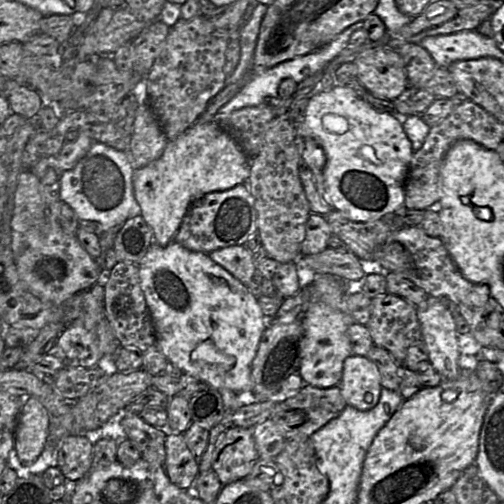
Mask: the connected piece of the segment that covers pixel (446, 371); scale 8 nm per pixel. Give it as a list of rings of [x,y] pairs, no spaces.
[[[428,296],[416,310],[429,363],[441,375],[442,380],[458,379],[462,371],[458,363],[458,334],[451,312],[439,298],[433,296]]]

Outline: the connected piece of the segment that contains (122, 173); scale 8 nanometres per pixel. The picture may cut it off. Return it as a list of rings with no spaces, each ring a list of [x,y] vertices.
[[[93,142],[74,168],[61,172],[60,199],[72,208],[79,221],[98,222],[103,231],[122,226],[129,218],[141,214],[134,196],[133,172],[127,152]]]

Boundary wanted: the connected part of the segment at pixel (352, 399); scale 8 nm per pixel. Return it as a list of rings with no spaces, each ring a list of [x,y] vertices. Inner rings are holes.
[[[358,355],[345,359],[339,387],[346,404],[361,411],[375,407],[382,390],[376,365]]]

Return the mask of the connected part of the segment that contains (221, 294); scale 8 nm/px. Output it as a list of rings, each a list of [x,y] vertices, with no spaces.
[[[176,241],[166,246],[152,243],[138,264],[140,286],[151,316],[157,346],[167,360],[183,373],[206,382],[211,388],[229,389],[239,396],[251,396],[252,363],[267,320],[254,295],[207,253],[191,251]]]

